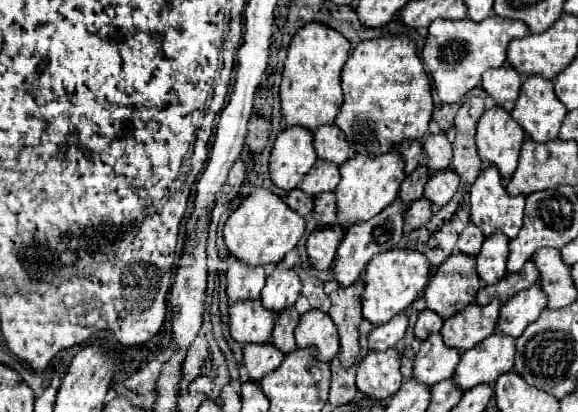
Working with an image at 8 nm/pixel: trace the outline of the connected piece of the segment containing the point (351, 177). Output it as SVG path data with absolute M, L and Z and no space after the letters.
M392 149L392 153L384 153L384 157L350 157L344 165L340 165L340 183L336 187L338 201L338 223L344 227L354 225L356 221L366 221L388 207L396 197L400 183L404 181L404 163L400 161L400 151Z

